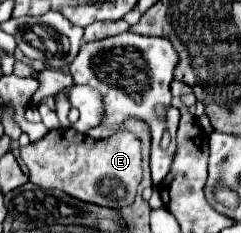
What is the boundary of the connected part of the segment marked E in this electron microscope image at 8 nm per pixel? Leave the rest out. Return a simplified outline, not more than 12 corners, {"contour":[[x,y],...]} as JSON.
{"contour":[[73,128],[21,148],[29,180],[125,208],[143,178],[131,132]]}

